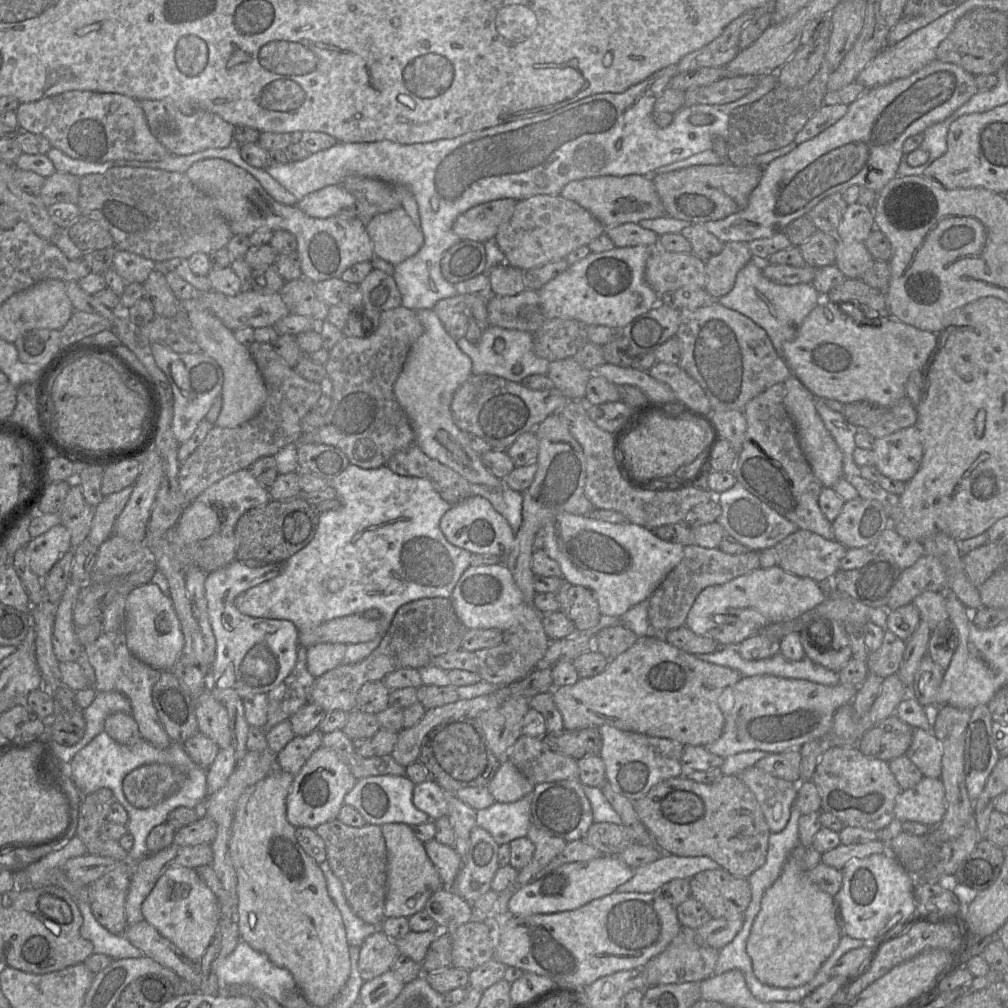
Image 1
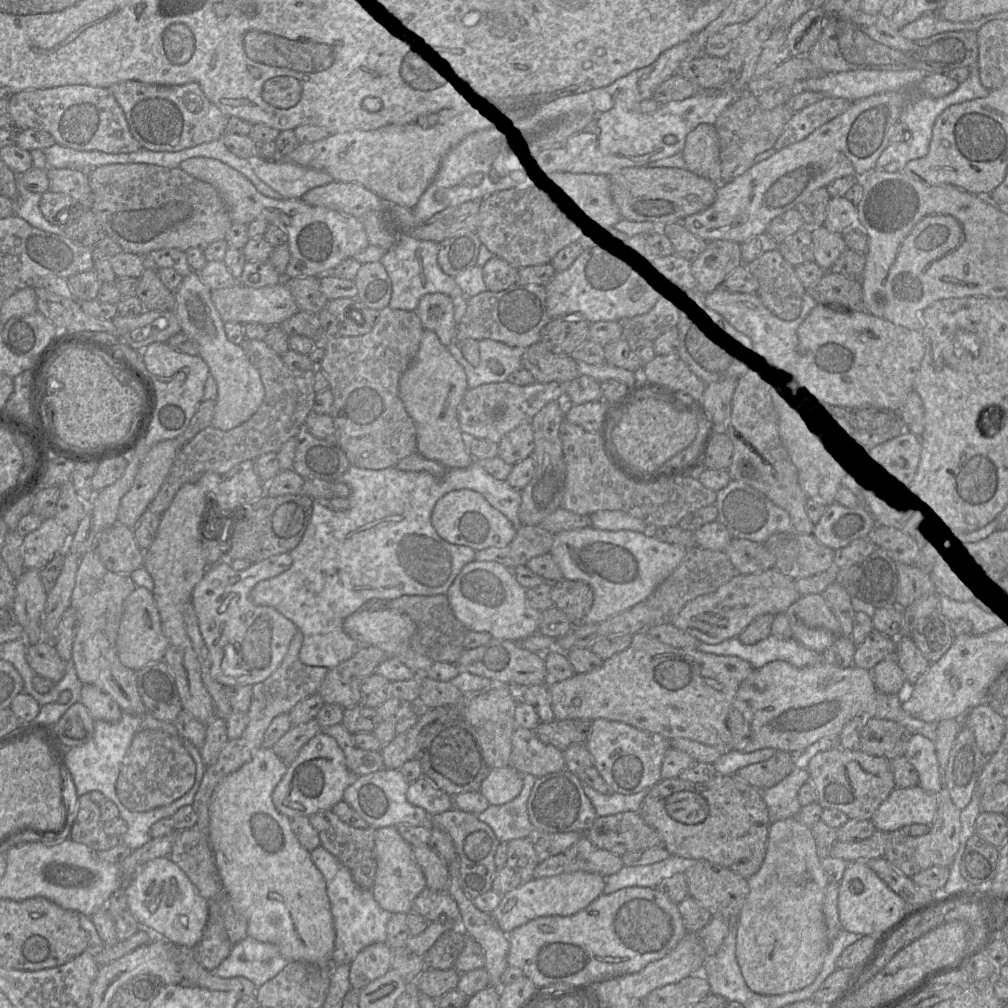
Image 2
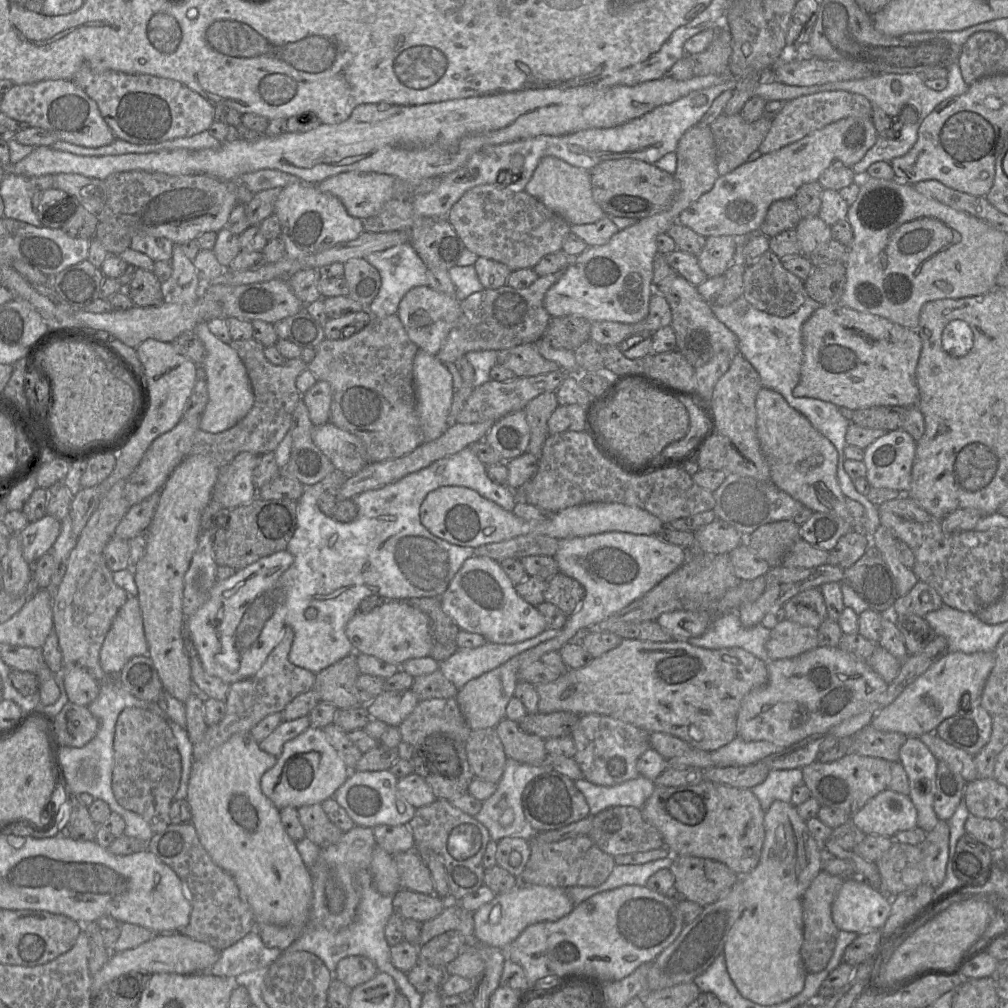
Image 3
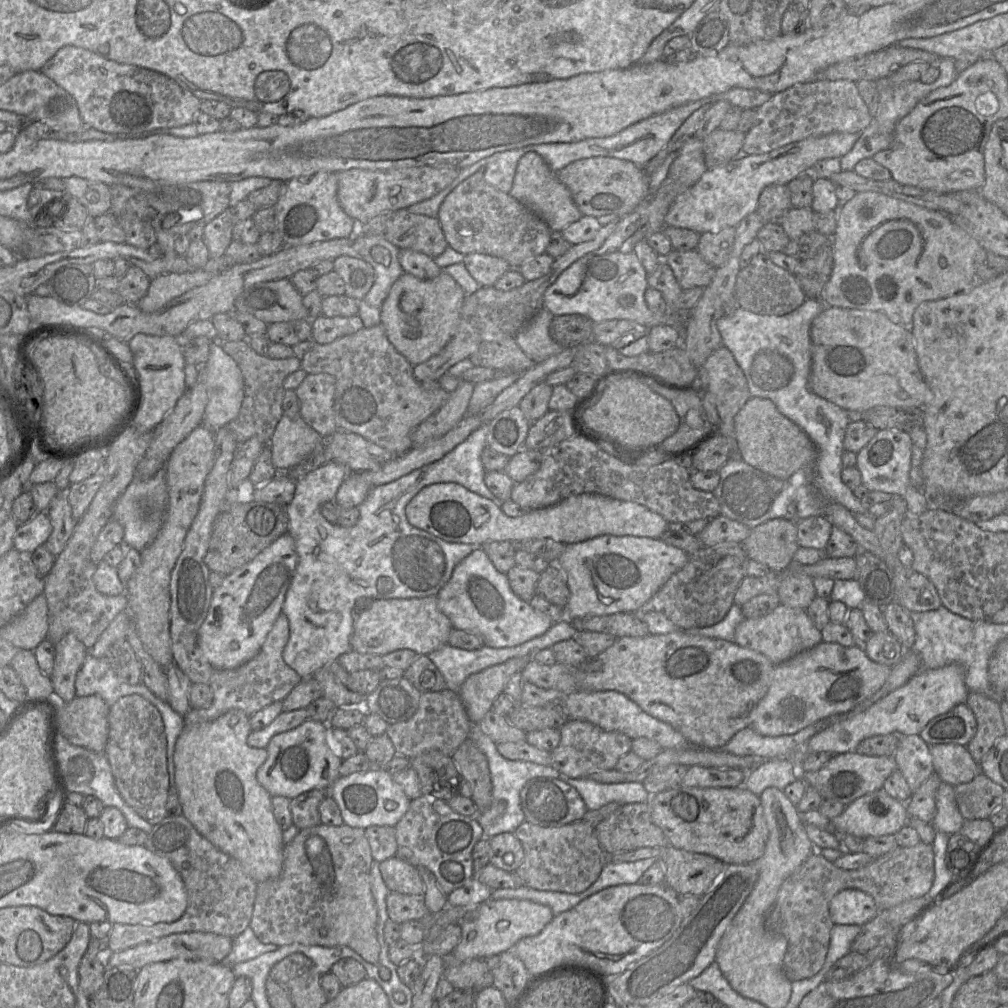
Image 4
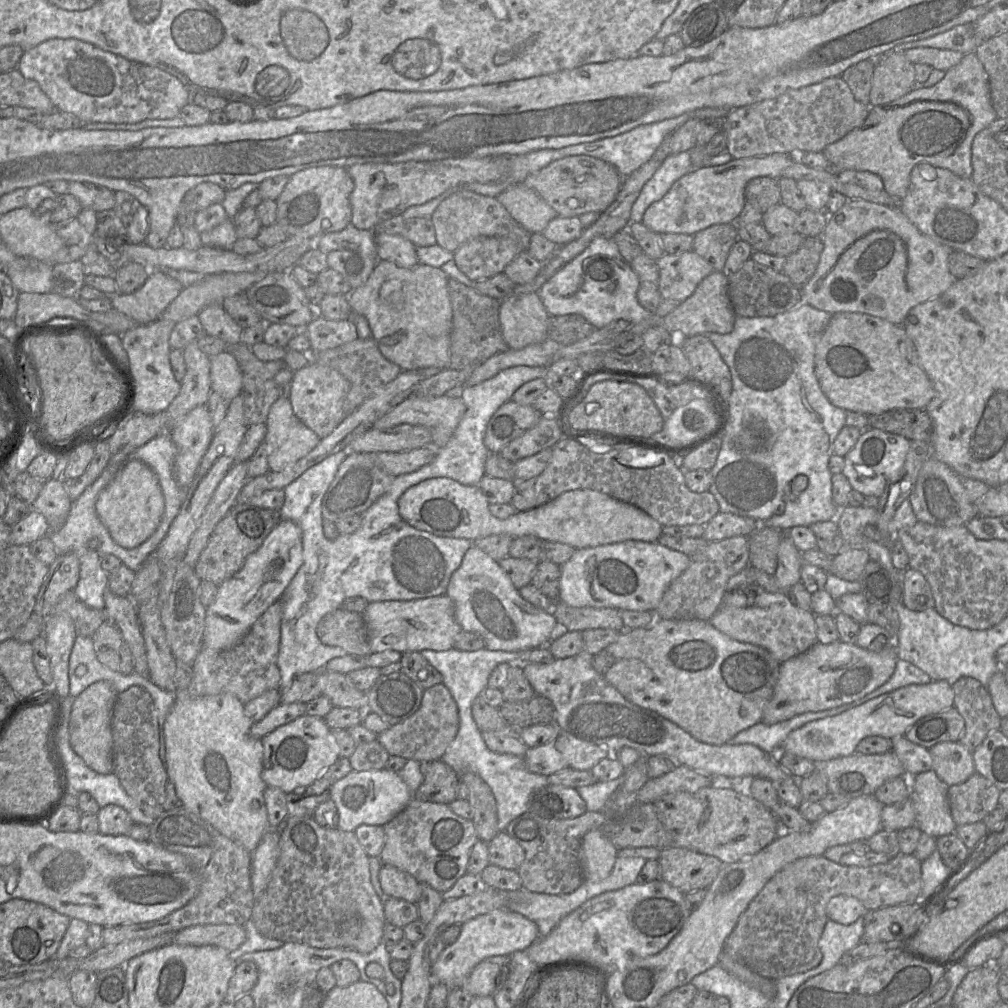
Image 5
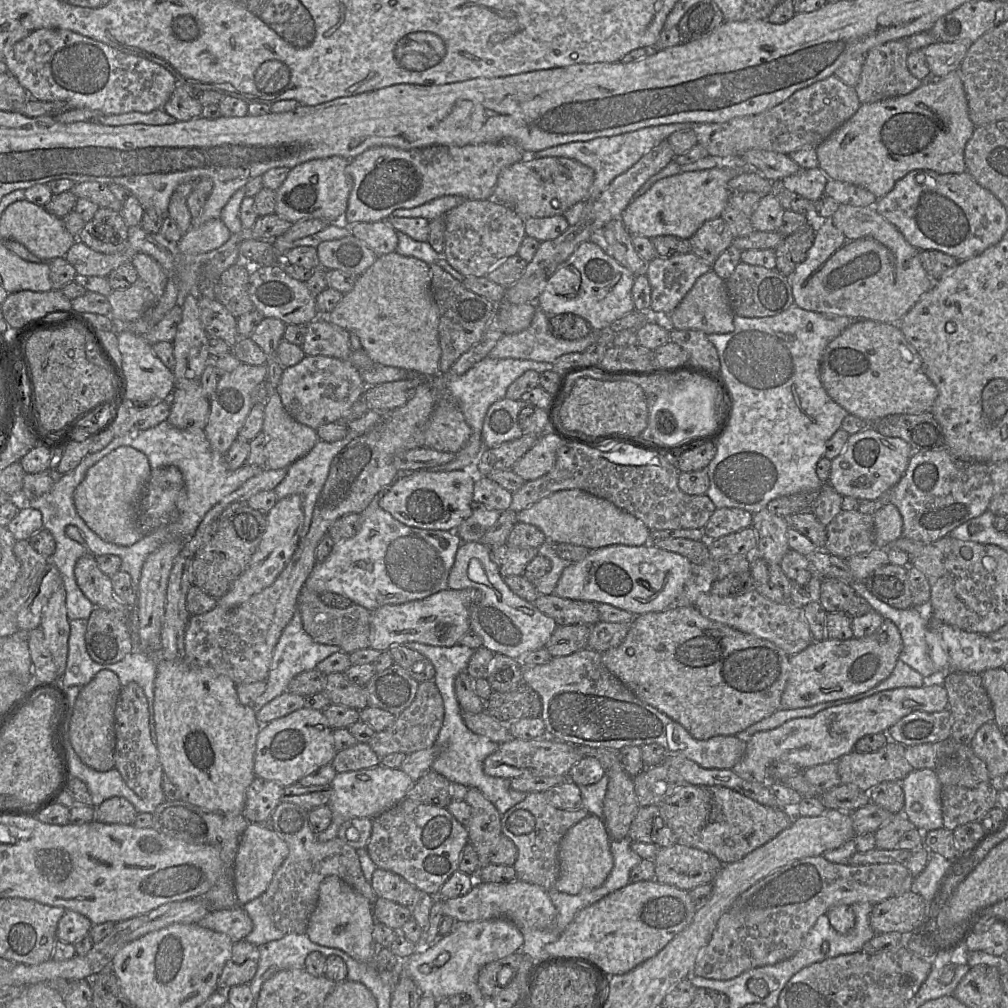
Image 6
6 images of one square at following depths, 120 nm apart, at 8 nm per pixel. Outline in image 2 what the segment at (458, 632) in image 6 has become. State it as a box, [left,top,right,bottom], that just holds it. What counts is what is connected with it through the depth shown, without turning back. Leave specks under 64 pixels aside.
[343,610,433,677]

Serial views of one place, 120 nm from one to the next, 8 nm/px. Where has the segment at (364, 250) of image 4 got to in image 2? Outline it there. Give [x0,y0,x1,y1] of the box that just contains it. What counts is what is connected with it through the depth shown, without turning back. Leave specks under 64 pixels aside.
[380,234,463,311]

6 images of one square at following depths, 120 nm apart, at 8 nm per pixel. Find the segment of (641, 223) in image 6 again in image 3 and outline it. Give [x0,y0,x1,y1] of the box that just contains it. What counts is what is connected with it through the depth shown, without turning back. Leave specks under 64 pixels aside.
[677,117,878,238]

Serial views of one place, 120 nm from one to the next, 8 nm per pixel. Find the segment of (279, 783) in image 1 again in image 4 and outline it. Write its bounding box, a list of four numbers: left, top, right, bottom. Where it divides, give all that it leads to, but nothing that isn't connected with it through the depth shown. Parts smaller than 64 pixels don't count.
[174,709,283,883]

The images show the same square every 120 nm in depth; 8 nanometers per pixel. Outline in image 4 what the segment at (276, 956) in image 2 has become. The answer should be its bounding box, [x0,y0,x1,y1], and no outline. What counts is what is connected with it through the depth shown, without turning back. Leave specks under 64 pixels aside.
[220,926,278,967]

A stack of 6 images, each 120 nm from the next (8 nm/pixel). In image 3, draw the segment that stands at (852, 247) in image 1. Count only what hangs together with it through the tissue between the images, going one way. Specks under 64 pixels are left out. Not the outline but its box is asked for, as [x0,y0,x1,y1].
[795,216,832,257]

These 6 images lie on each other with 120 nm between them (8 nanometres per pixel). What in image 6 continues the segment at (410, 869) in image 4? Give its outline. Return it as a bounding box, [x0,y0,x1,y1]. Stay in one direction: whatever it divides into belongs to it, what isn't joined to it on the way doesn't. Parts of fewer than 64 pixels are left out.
[371,868,420,908]

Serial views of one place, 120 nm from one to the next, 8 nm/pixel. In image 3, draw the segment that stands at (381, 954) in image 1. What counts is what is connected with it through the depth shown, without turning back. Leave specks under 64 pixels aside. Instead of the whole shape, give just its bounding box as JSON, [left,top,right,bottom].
[334,956,378,989]

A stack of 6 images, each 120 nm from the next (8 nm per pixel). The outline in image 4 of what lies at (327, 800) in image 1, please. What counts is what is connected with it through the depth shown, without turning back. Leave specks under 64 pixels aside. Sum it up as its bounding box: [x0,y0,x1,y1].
[257,719,342,799]

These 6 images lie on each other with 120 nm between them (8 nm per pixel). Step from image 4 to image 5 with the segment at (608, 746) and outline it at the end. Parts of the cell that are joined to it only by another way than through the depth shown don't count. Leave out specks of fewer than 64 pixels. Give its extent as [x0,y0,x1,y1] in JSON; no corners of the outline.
[524,731,612,777]

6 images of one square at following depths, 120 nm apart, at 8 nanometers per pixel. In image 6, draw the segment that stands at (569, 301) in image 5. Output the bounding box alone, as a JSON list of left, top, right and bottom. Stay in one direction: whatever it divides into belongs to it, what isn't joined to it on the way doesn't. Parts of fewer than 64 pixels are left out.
[536,241,635,330]

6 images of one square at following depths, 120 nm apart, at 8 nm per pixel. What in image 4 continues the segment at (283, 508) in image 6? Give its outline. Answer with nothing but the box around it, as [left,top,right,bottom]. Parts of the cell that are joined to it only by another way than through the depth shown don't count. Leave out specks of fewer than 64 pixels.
[197,532,297,669]

